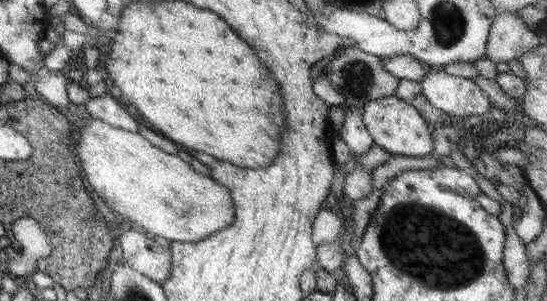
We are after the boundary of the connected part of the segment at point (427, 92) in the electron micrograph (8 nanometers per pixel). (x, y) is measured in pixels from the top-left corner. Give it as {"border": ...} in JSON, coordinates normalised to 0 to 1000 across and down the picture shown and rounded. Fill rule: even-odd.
{"border":[[[781,229],[770,312],[799,359],[832,389],[883,385],[898,365],[898,329],[867,266]]]}

